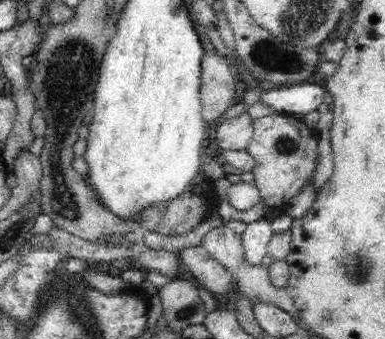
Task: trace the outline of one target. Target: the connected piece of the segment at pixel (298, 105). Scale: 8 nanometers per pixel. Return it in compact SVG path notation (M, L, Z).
M296 83L279 90L269 90L262 93L260 101L272 105L273 113L294 114L317 111L323 104L324 86Z

